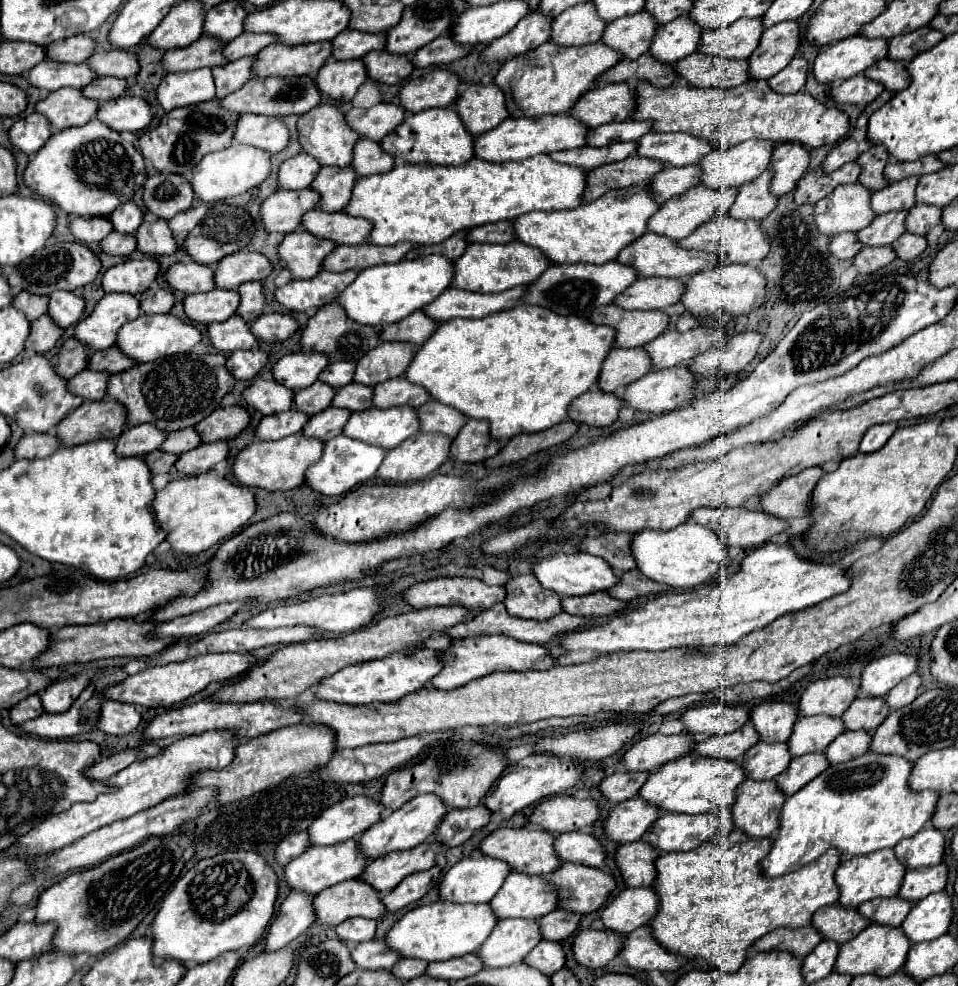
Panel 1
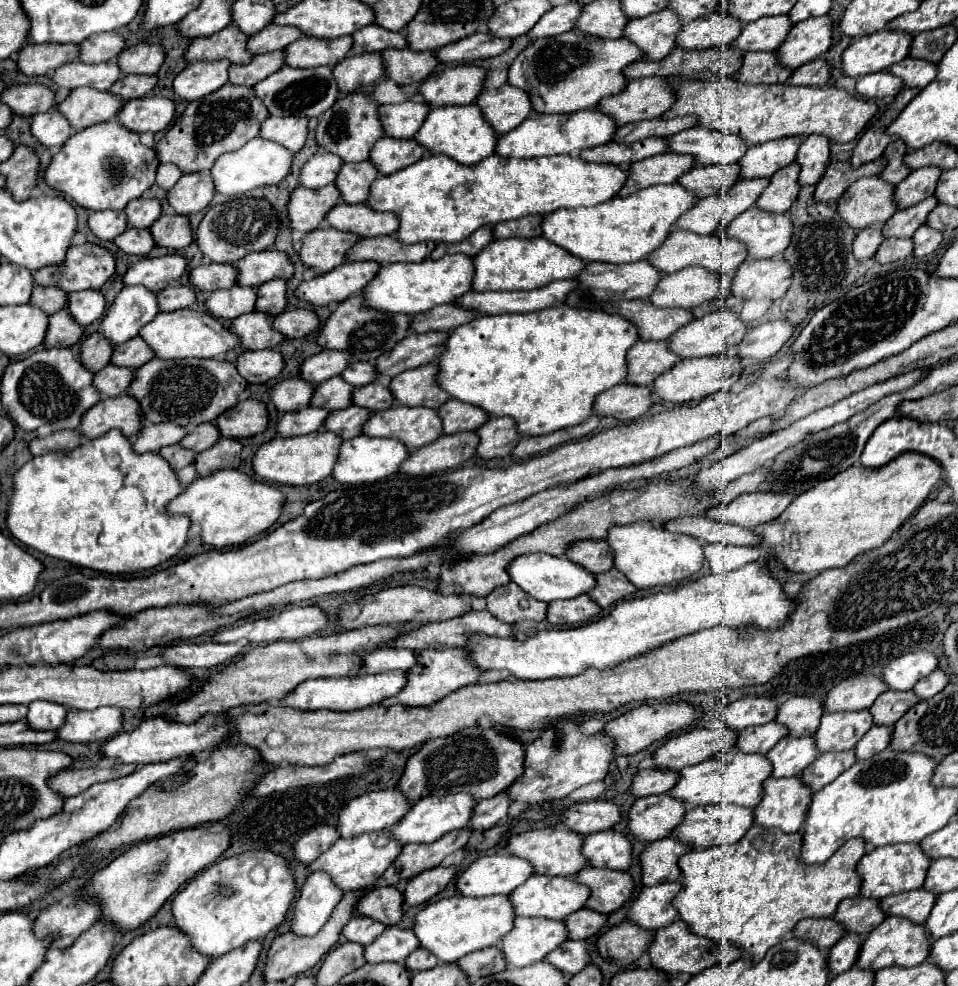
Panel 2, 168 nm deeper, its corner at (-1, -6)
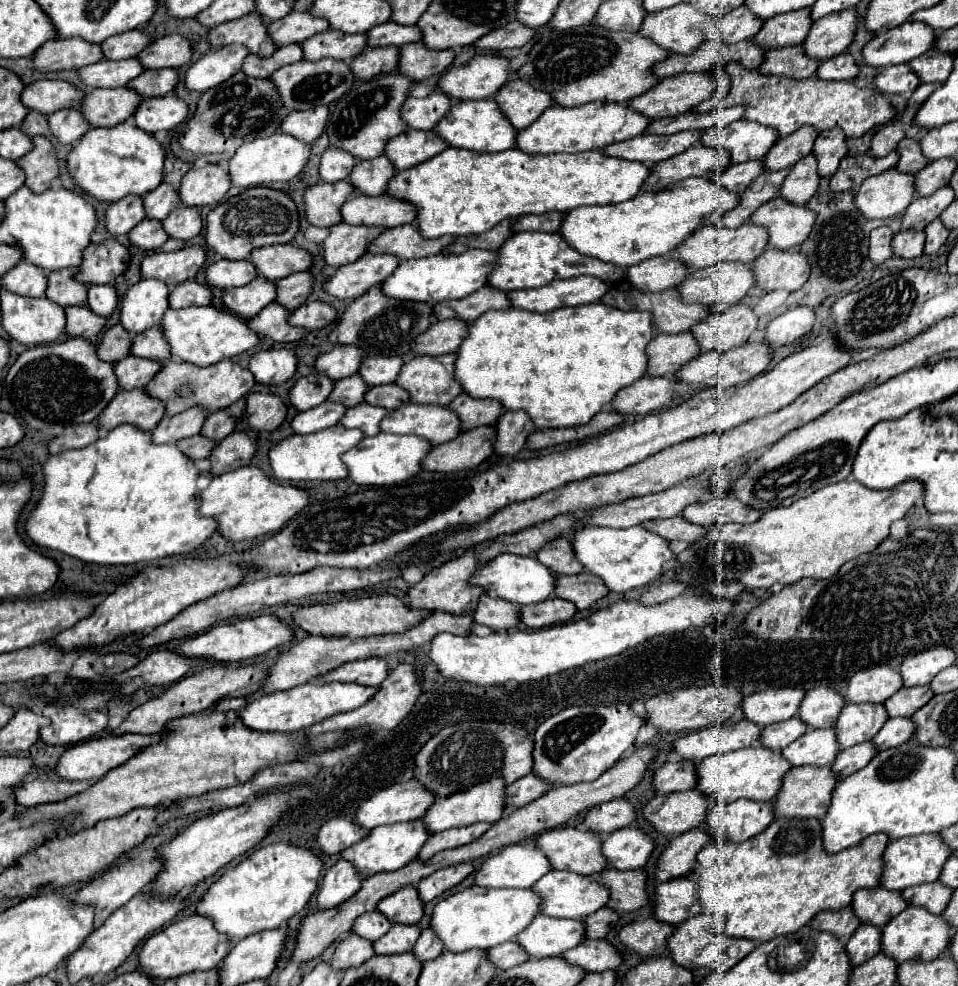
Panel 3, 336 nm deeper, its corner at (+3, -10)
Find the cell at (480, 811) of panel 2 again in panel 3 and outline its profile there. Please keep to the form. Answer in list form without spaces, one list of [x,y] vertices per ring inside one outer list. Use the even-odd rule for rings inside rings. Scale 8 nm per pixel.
[[[534,772],[514,780],[508,786],[508,804],[514,808],[526,806],[530,800],[540,798],[544,792],[548,792],[552,788],[552,784],[544,784],[544,780],[540,780],[540,776],[536,776]]]

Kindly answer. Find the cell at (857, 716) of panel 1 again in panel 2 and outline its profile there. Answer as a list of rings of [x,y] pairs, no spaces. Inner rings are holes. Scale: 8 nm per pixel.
[[[888,690],[880,694],[878,700],[868,710],[872,712],[872,720],[876,726],[894,726],[914,704],[918,704],[914,692]]]

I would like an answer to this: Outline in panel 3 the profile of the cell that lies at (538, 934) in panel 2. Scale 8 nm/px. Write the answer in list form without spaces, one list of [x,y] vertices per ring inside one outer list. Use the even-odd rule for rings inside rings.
[[[536,916],[534,922],[518,934],[518,944],[524,946],[530,958],[560,956],[562,952],[578,946],[586,938],[582,920]]]

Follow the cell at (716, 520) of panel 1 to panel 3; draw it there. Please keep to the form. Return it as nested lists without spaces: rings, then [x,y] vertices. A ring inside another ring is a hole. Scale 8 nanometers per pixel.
[[[674,516],[674,518],[664,518],[664,520],[648,520],[642,524],[642,528],[656,532],[658,536],[662,536],[664,540],[684,540],[684,542],[696,542],[698,538],[702,538],[702,534],[706,532],[706,528],[696,526],[686,522],[682,516]]]

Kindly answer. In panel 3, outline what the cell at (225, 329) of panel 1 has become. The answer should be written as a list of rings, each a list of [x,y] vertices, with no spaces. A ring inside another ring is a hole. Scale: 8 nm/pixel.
[[[272,302],[258,316],[254,316],[248,324],[262,338],[270,338],[272,342],[294,342],[306,334],[306,328],[288,324],[288,308]]]

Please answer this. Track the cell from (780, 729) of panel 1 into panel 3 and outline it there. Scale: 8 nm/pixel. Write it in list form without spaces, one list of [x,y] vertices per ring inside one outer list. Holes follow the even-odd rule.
[[[820,686],[806,692],[798,714],[808,724],[808,730],[832,728],[836,724],[836,716],[840,716],[840,708],[844,706],[846,700],[840,692],[828,686]]]

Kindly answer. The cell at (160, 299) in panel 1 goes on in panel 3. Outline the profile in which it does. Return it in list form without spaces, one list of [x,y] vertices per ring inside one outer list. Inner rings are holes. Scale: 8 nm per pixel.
[[[196,280],[182,282],[170,292],[172,308],[188,308],[188,306],[206,306],[212,300],[212,290],[208,284],[200,284]]]

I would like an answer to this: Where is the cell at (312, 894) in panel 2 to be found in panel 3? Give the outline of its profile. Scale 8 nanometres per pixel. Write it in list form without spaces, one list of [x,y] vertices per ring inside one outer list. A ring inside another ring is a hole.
[[[338,860],[320,880],[320,888],[316,892],[318,908],[320,910],[334,908],[334,906],[346,902],[362,888],[364,880],[366,880],[366,876],[360,876],[360,872],[356,872],[354,864],[348,864],[348,860]]]

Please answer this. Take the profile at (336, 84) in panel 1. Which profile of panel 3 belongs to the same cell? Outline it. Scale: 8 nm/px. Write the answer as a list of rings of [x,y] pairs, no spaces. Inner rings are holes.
[[[366,48],[352,60],[352,72],[358,80],[398,70],[398,48]]]

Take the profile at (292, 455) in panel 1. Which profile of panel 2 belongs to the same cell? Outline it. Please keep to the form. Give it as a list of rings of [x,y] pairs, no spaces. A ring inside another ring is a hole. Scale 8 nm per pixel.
[[[318,430],[298,438],[274,438],[256,450],[252,458],[252,468],[260,480],[270,484],[286,484],[286,486],[314,484],[330,476],[332,466],[338,458],[340,442],[342,438],[326,430]]]

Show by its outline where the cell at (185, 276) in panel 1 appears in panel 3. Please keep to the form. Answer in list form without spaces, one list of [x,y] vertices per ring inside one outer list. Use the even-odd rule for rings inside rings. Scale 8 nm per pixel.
[[[218,260],[216,264],[208,266],[206,280],[210,286],[218,288],[234,288],[252,282],[258,276],[254,264],[250,260]]]

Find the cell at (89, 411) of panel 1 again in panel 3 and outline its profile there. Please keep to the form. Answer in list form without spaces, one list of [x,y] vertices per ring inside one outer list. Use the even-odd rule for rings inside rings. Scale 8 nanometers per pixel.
[[[134,388],[114,396],[114,400],[98,416],[98,426],[102,430],[112,430],[120,424],[134,424],[150,432],[164,416],[166,412],[160,400],[148,398],[144,388]]]

